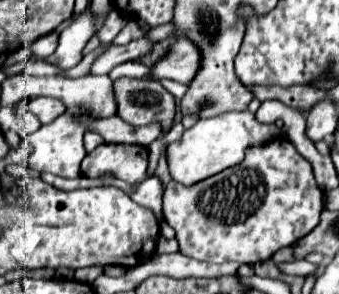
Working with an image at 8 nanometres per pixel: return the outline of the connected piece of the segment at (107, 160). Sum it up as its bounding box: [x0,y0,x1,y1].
[81,143,149,183]

